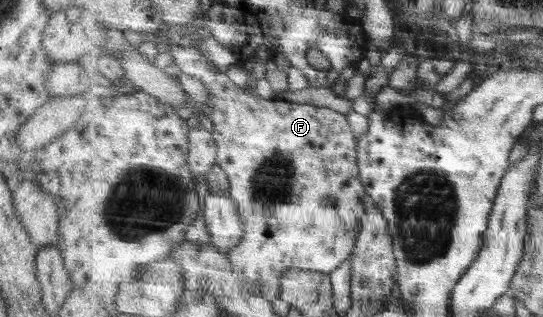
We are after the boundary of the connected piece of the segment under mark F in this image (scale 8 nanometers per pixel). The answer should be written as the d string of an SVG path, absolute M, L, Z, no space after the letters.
M166 28L161 30L157 35L158 39L161 39L164 43L169 45L171 53L177 58L177 62L181 65L184 72L189 73L191 76L199 77L209 87L211 91L211 99L206 101L209 107L212 107L213 111L210 114L210 119L214 123L214 138L218 143L218 162L225 171L228 173L228 177L231 181L231 196L238 202L238 206L241 207L241 216L245 222L245 236L242 243L237 245L232 251L226 253L233 263L234 271L238 275L247 277L247 288L255 290L259 294L263 291L265 282L274 279L279 281L280 277L290 269L304 269L304 271L312 270L318 272L325 272L331 274L332 271L336 271L338 267L353 257L353 251L357 248L359 237L363 228L362 215L366 215L366 209L370 208L369 196L364 187L365 182L361 179L361 163L359 158L359 143L357 135L353 131L353 125L348 121L347 114L340 113L338 110L323 108L322 106L314 107L314 104L300 104L300 103L288 103L288 101L278 99L264 99L256 92L250 92L246 88L240 87L236 82L232 81L231 77L227 73L214 72L214 64L212 61L203 54L203 51L196 46L181 47L180 44L176 44L168 39L165 34Z

